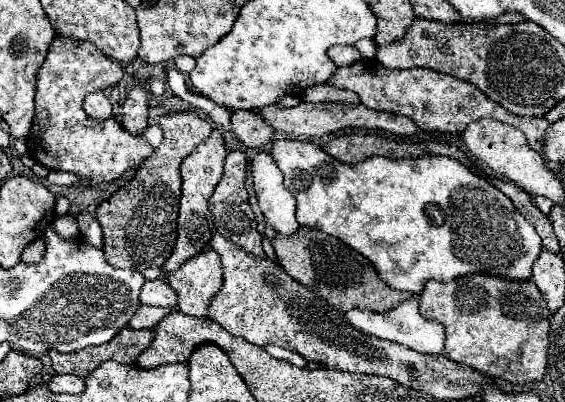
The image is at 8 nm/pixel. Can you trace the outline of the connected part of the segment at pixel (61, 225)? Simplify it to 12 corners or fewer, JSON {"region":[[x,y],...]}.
{"region":[[59,216],[55,230],[61,238],[73,240],[79,236],[77,220]]}

